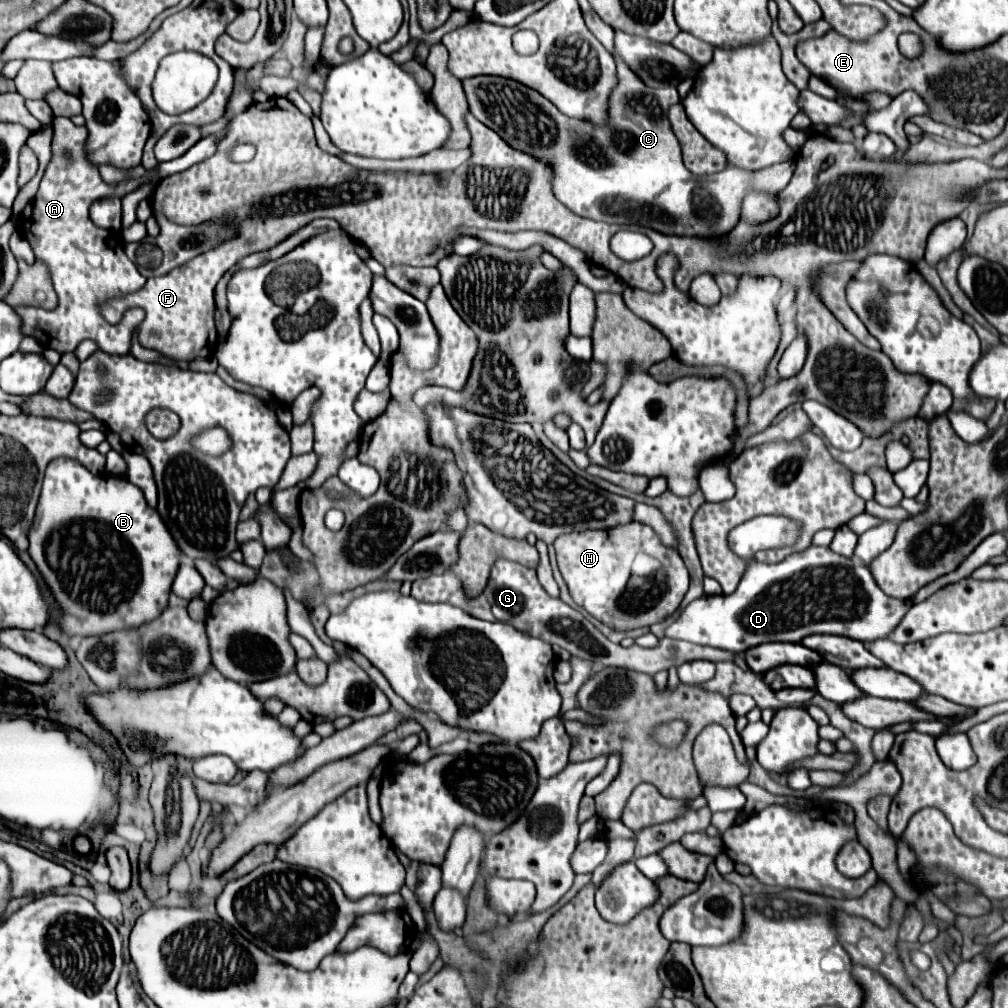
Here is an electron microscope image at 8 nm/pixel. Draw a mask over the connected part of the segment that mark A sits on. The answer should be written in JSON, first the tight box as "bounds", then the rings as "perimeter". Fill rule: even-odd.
{"bounds":[16,118,160,354],"perimeter":[[[54,118],[54,140],[52,140],[52,162],[40,182],[40,190],[34,200],[24,208],[18,230],[30,242],[36,258],[46,264],[52,276],[54,290],[58,294],[58,306],[52,312],[24,312],[16,308],[22,318],[22,332],[36,338],[44,348],[52,348],[60,354],[74,352],[82,340],[92,340],[104,352],[128,354],[132,346],[132,334],[144,312],[140,308],[128,310],[120,324],[108,324],[100,312],[100,304],[112,298],[128,296],[138,292],[146,278],[136,270],[124,252],[120,236],[102,230],[92,224],[88,210],[98,198],[123,198],[142,184],[156,184],[160,180],[156,168],[146,170],[142,178],[128,178],[114,184],[102,180],[98,168],[86,156],[88,130],[76,126],[70,118]],[[70,152],[70,158],[66,158]]]}

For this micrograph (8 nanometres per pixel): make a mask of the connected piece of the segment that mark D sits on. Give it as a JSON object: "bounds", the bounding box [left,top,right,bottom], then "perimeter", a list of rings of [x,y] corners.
{"bounds":[664,532,912,652],"perimeter":[[[732,532],[728,536],[728,544],[732,552],[748,564],[736,592],[732,592],[730,596],[720,594],[720,596],[702,596],[694,600],[664,630],[664,636],[674,640],[688,640],[700,646],[722,648],[730,652],[746,652],[748,648],[754,648],[764,642],[802,642],[802,638],[810,634],[836,634],[860,642],[872,642],[888,636],[912,606],[910,600],[896,600],[886,596],[880,590],[880,586],[872,580],[872,574],[864,564],[852,558],[844,558],[832,552],[828,546],[808,548],[806,552],[788,556],[780,564],[762,564],[754,558],[756,552],[754,546],[750,546],[752,542],[746,542],[746,534]]]}

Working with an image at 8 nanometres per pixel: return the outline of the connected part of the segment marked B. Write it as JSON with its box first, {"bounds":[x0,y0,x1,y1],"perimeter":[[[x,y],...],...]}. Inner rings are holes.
{"bounds":[28,458,182,636],"perimeter":[[[56,458],[48,464],[28,540],[32,560],[64,610],[62,630],[70,636],[98,636],[120,628],[136,628],[160,616],[168,604],[168,592],[182,556],[158,512],[148,508],[140,488],[126,476],[94,476],[70,458]]]}

